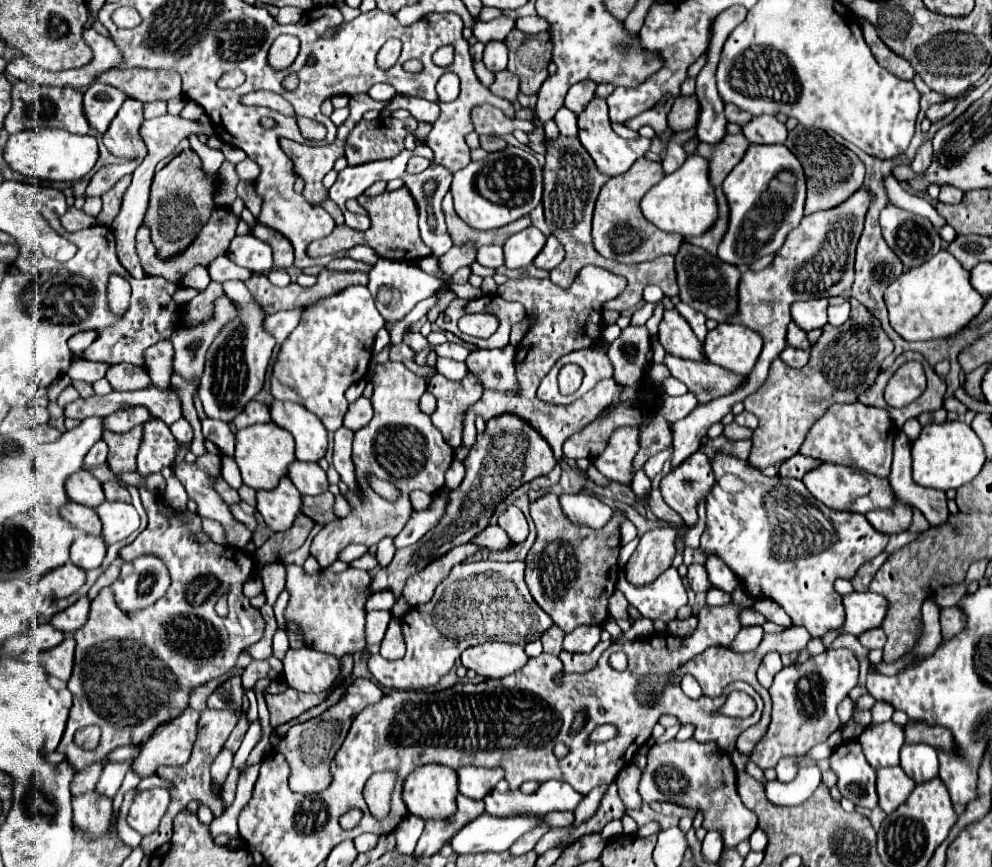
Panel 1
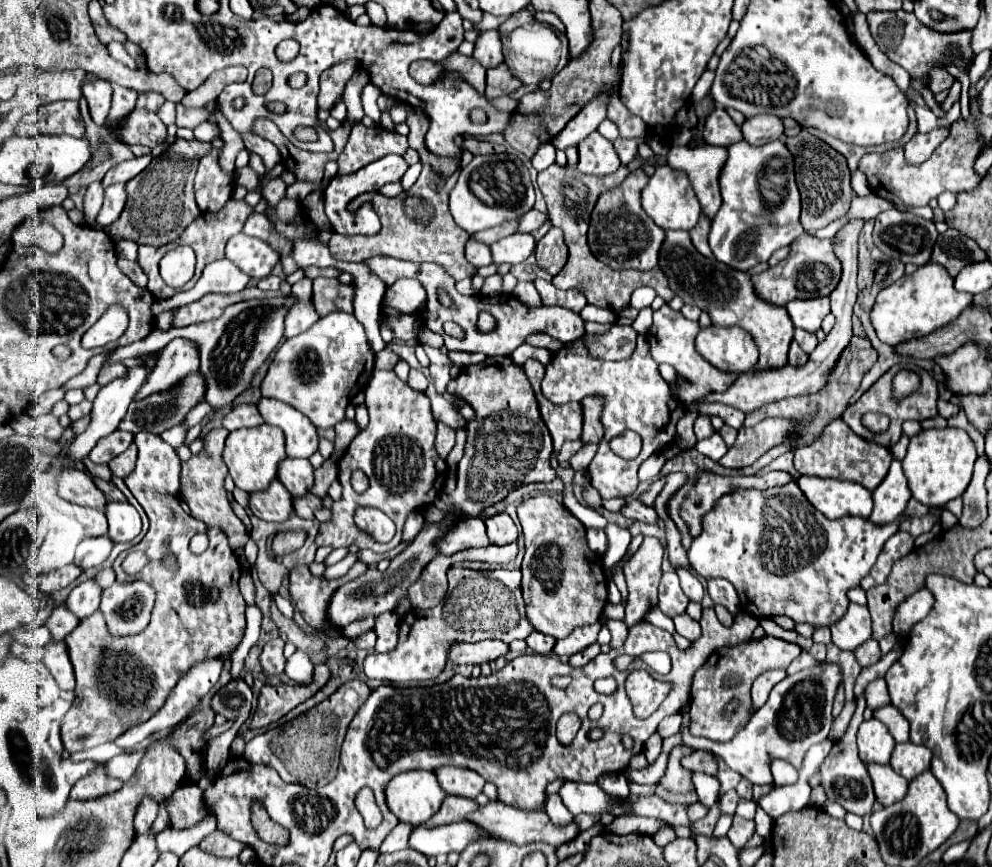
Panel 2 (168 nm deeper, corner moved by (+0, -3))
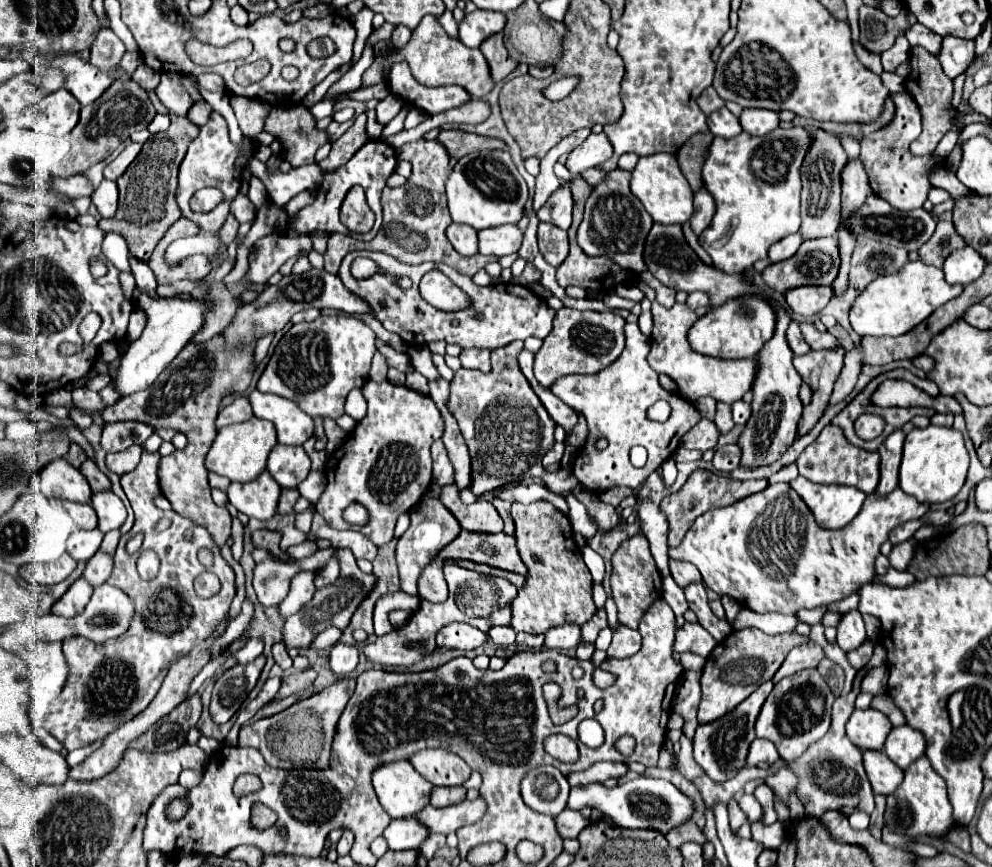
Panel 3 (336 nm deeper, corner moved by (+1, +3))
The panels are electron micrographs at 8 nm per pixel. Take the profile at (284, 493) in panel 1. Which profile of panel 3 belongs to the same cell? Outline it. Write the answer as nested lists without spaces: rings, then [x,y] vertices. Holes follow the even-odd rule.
[[[263,471],[255,481],[231,483],[227,489],[227,497],[237,511],[261,521],[267,521],[277,513],[279,495],[281,485],[267,471]]]

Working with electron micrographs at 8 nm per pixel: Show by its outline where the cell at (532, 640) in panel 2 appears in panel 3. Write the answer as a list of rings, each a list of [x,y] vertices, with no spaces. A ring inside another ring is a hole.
[[[517,633],[517,645],[523,647],[531,647],[531,649],[539,649],[543,647],[545,635],[535,635],[535,633]]]

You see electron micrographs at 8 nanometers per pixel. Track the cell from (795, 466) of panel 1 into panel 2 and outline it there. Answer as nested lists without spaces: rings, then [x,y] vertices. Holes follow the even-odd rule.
[[[700,471],[698,481],[686,493],[686,499],[680,505],[680,517],[688,525],[692,537],[698,537],[702,517],[716,505],[722,495],[734,493],[736,489],[770,489],[776,485],[786,485],[792,481],[790,473],[784,471],[770,471],[766,475],[752,475],[752,477],[722,477],[712,471]]]

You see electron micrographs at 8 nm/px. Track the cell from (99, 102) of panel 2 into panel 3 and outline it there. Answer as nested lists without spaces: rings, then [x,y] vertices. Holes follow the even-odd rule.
[[[63,57],[49,61],[49,65],[55,67],[65,67],[65,79],[67,79],[67,91],[75,95],[75,99],[81,105],[91,105],[95,99],[99,99],[109,87],[111,87],[111,77],[103,75],[93,67],[91,63],[81,61],[79,57],[69,57],[63,65]]]

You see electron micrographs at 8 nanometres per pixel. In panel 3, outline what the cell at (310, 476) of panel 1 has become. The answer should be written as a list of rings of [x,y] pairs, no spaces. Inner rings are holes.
[[[277,445],[267,461],[267,471],[281,487],[297,487],[311,471],[311,459],[303,447]]]

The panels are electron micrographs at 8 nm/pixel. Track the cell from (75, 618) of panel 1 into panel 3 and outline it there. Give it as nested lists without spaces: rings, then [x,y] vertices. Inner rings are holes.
[[[97,551],[89,561],[87,561],[87,567],[83,571],[83,579],[87,579],[87,583],[95,589],[99,585],[103,585],[109,575],[111,575],[111,569],[113,569],[113,557]]]

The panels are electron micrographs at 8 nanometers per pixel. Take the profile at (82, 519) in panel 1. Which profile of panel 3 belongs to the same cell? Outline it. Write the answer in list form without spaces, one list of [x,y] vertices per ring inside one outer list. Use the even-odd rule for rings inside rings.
[[[71,503],[71,517],[81,529],[95,529],[97,527],[97,513],[93,511],[91,505],[83,503]]]

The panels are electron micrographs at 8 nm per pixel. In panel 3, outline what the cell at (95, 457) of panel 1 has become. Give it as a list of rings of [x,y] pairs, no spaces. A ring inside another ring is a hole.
[[[133,421],[105,423],[103,435],[101,435],[101,447],[107,453],[125,451],[135,443],[143,445],[151,433],[153,433],[153,427],[147,427],[145,423],[133,423]]]

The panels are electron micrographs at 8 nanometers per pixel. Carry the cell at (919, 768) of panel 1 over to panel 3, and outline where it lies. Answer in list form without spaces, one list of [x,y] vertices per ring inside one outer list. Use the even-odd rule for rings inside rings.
[[[909,725],[893,727],[885,741],[885,753],[897,767],[907,769],[913,761],[925,755],[925,739]]]

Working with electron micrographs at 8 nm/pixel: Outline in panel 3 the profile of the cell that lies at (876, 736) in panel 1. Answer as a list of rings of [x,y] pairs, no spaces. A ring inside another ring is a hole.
[[[855,709],[847,723],[847,735],[853,745],[857,745],[861,751],[883,751],[885,739],[889,731],[893,729],[891,721],[875,709]]]

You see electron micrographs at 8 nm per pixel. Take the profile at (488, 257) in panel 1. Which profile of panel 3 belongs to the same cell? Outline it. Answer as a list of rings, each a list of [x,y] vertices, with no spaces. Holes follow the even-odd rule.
[[[453,223],[447,229],[447,237],[451,241],[451,245],[455,247],[455,251],[463,257],[471,257],[475,253],[479,253],[479,239],[477,239],[477,231],[473,227],[467,225],[459,225]]]

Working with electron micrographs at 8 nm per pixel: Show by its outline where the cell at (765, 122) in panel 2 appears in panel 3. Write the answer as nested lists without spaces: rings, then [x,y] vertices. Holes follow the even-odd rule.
[[[743,109],[739,121],[749,135],[767,135],[779,127],[779,113],[769,109]]]

